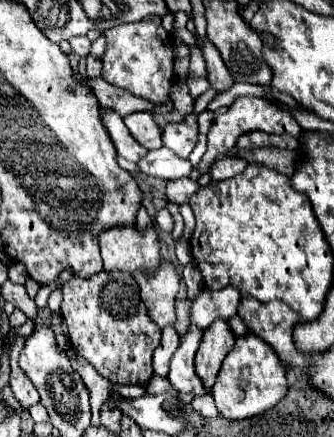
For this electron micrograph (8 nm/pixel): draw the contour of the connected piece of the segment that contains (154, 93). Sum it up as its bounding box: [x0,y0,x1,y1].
[102,19,174,111]

